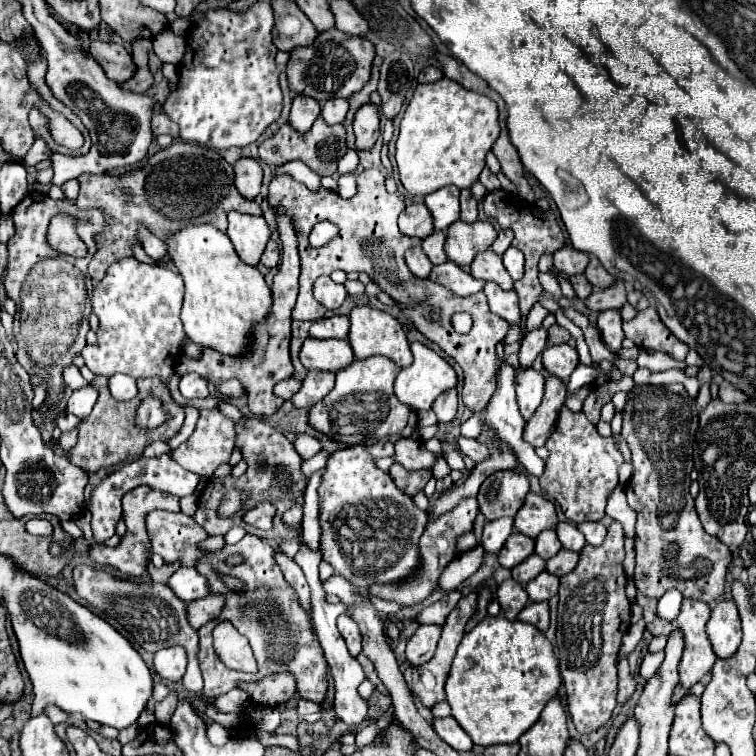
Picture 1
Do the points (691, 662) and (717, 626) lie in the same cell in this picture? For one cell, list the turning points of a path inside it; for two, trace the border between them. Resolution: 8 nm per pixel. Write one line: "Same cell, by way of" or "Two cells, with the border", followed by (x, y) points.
Two cells, with the border (712, 605), (711, 615), (706, 625), (706, 633), (707, 636), (710, 638), (711, 648), (714, 648), (715, 656), (717, 656), (717, 658)

